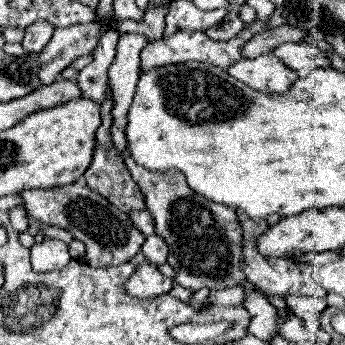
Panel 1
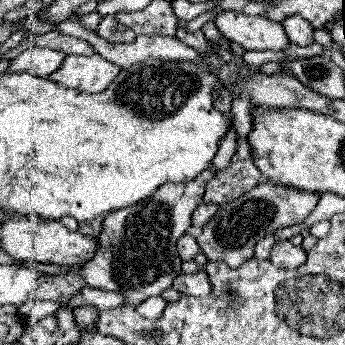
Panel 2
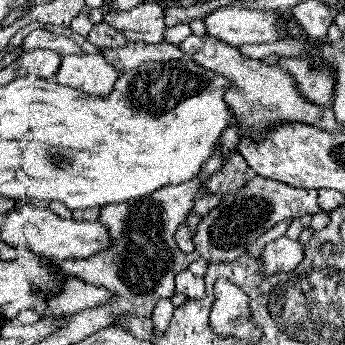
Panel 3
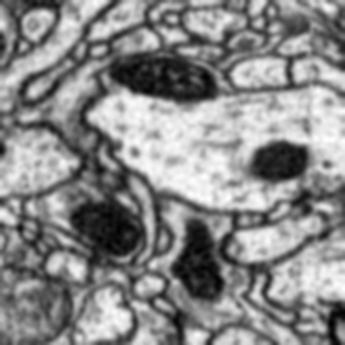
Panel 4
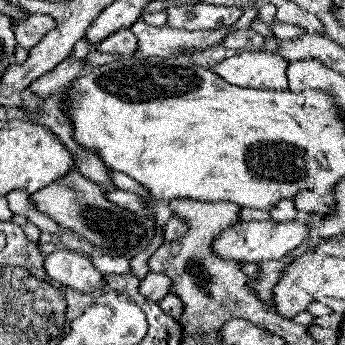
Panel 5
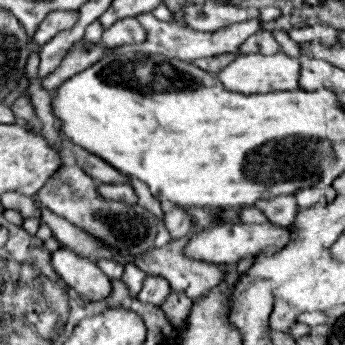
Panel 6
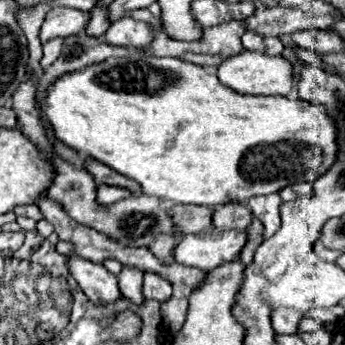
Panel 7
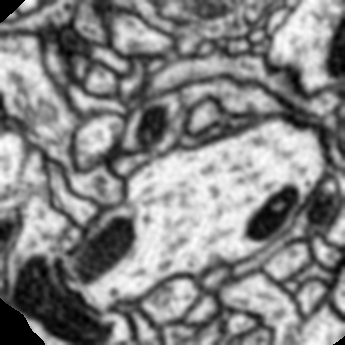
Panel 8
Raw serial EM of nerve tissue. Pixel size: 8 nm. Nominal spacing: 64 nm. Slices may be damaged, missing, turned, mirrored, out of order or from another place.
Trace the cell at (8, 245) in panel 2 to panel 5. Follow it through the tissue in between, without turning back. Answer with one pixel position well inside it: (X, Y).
(269, 241)

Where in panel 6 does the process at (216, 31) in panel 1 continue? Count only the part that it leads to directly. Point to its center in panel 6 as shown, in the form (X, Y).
(260, 43)

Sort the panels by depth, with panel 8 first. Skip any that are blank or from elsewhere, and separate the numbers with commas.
8, 7, 6, 5, 4, 3, 2, 1

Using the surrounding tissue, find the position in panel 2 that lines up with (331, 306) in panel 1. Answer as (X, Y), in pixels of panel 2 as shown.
(14, 311)

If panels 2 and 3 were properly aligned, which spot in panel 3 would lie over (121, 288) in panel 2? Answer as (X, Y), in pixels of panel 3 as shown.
(128, 284)

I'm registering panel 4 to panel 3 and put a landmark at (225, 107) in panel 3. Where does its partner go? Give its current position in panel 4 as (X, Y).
(106, 101)

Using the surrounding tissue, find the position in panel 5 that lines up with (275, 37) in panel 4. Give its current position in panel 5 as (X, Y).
(270, 36)

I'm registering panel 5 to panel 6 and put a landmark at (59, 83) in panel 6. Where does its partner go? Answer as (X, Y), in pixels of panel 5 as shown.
(54, 83)

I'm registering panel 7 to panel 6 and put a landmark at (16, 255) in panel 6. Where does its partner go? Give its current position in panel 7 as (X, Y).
(24, 257)

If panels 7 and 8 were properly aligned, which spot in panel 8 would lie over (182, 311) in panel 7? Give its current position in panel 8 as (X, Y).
(71, 77)

